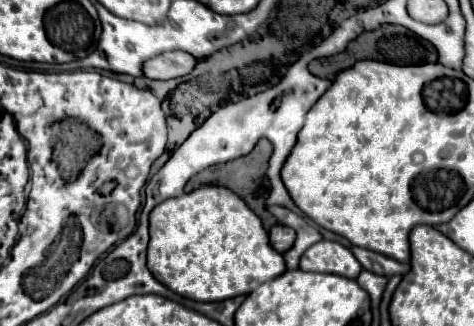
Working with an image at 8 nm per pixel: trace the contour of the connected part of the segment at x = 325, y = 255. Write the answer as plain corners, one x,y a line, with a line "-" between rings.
318,241
310,249
306,249
306,253
300,259
300,269
334,273
348,279
356,279
362,271
352,251
336,241

